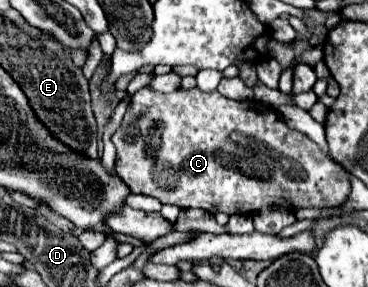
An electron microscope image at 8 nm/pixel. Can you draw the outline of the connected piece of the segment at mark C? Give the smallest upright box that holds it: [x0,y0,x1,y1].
[112,88,350,215]

